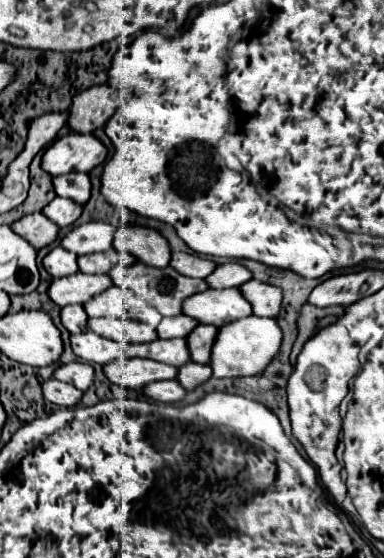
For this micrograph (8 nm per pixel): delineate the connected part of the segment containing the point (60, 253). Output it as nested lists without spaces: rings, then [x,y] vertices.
[[[55,247],[45,259],[43,259],[43,267],[53,275],[53,277],[67,277],[79,271],[79,263],[77,263],[77,255],[73,255],[71,251],[65,251],[63,247]]]

